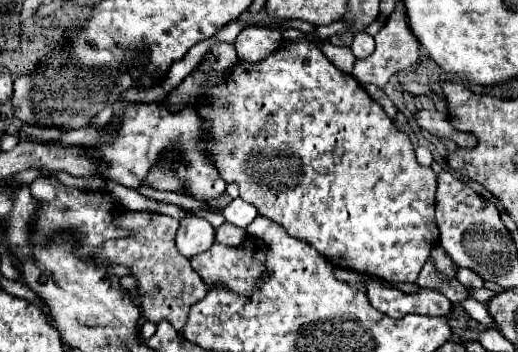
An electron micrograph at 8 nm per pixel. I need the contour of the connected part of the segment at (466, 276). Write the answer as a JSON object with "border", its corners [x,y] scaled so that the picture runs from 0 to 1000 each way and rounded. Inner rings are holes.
{"border":[[[886,764],[882,798],[890,810],[898,810],[898,815],[932,815],[936,810],[936,798],[917,770],[909,770],[909,764]]]}

